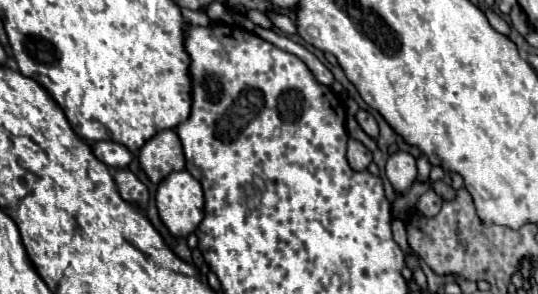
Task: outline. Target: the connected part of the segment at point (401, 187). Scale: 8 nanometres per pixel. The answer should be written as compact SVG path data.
M395 152L387 158L387 178L393 184L397 194L403 194L411 188L417 178L415 158L409 152Z

